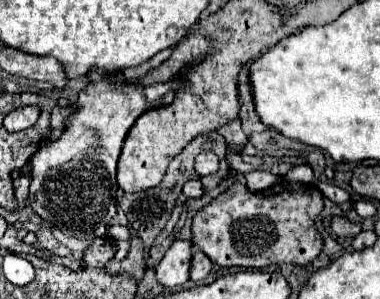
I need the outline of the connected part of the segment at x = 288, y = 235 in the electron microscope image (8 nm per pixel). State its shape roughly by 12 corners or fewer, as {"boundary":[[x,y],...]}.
{"boundary":[[234,182],[192,242],[220,266],[310,264],[316,186]]}

